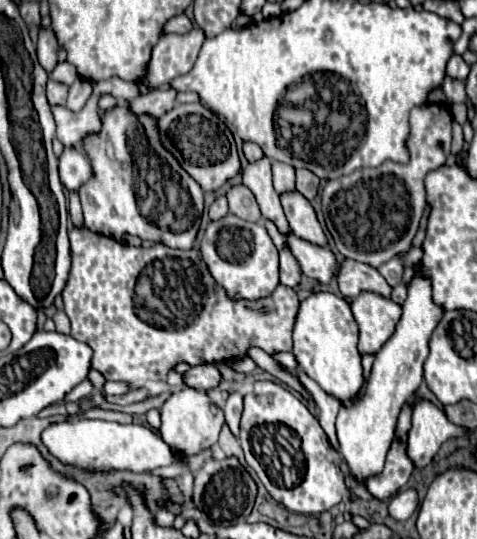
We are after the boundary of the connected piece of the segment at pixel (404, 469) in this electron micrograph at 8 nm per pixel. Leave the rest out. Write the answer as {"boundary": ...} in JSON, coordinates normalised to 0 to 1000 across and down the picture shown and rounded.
{"boundary":[[[847,750],[839,761],[839,772],[834,772],[826,820],[809,846],[805,872],[797,879],[771,883],[763,894],[763,905],[797,931],[813,931],[855,894],[855,887],[868,876],[868,861],[851,842],[860,790],[864,790],[864,753]]]}

